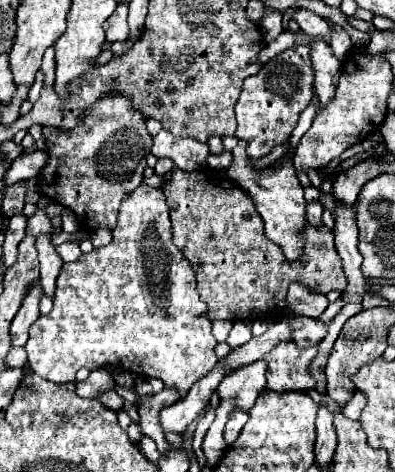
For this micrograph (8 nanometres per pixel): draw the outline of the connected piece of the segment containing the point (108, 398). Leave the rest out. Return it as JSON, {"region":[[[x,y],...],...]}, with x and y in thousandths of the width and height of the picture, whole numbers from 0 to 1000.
{"region":[[[271,828],[251,841],[256,854],[266,854],[266,862],[286,867],[286,871],[311,871],[311,841],[296,828]]]}

